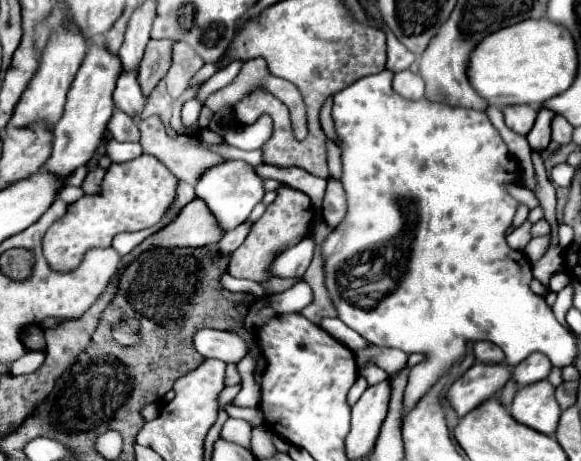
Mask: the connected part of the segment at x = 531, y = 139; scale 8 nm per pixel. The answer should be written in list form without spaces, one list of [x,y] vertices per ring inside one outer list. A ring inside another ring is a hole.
[[[544,107],[538,111],[536,123],[534,123],[532,131],[526,135],[526,139],[528,139],[528,143],[530,143],[532,149],[542,151],[542,149],[548,147],[548,143],[550,143],[550,123],[552,123],[554,115],[556,115],[554,111],[544,109]]]

